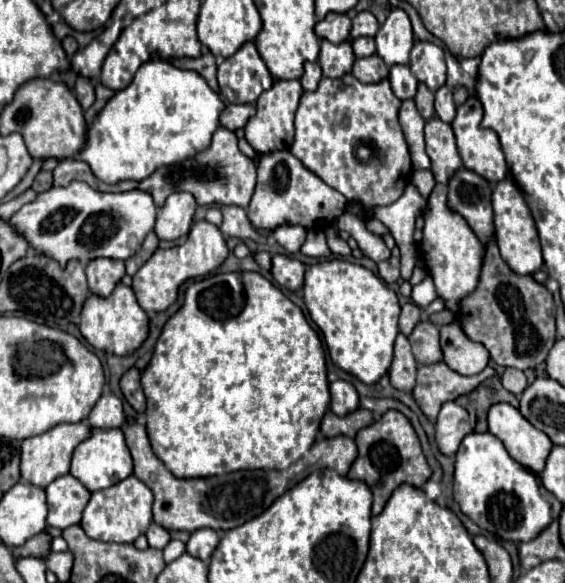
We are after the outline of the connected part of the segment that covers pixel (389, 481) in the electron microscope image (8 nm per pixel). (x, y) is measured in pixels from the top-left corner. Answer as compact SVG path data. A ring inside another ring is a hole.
M389 409L387 413L381 415L381 419L363 427L355 437L355 443L359 447L359 455L355 463L351 465L347 477L365 481L367 487L373 491L373 515L381 513L387 499L391 497L391 491L397 485L411 483L415 487L421 487L431 477L431 471L421 451L417 433L413 431L409 419L399 411Z

